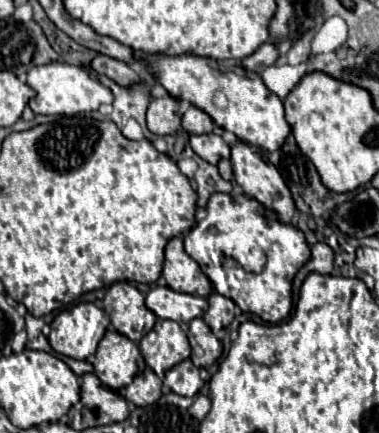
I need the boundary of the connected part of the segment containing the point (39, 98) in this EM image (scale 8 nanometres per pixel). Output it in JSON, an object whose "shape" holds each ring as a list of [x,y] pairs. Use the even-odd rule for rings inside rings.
{"shape":[[[50,62],[44,66],[34,66],[28,72],[28,84],[36,90],[36,100],[30,102],[34,114],[74,116],[80,112],[98,110],[100,104],[112,104],[112,92],[96,78],[90,78],[90,74],[82,66],[74,66],[74,64]]]}

